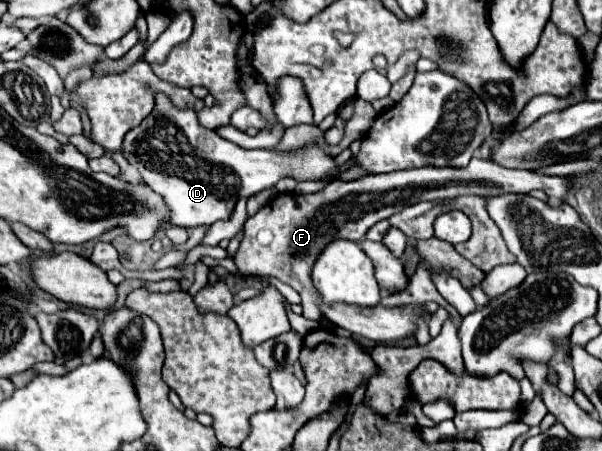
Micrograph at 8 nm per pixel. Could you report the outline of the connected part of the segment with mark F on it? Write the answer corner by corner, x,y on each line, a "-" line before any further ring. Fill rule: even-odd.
471,158
465,168
435,168
425,166
417,170
401,170
387,174
371,174
351,182
329,182
315,194
279,194
269,206
263,206
257,214
245,222
239,250
233,258
237,270
249,276
249,266
269,266
269,276
295,288
303,298
303,316
319,322
322,314
317,304
317,290
311,282
311,270
317,256
337,238
361,240
365,232
379,220
401,212
405,206
421,200
445,200
457,196
483,196
483,194
527,194
533,188
543,190
549,198
563,200
569,194
567,176
545,176
529,170
509,170
497,162
485,162

